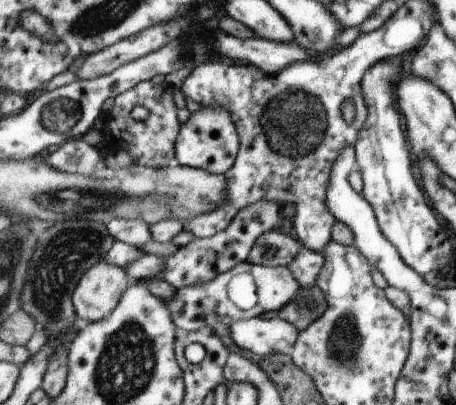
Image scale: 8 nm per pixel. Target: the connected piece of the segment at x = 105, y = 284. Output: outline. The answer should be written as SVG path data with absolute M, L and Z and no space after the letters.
M102 259L85 270L73 290L73 308L81 323L97 322L111 313L127 290L123 267Z

